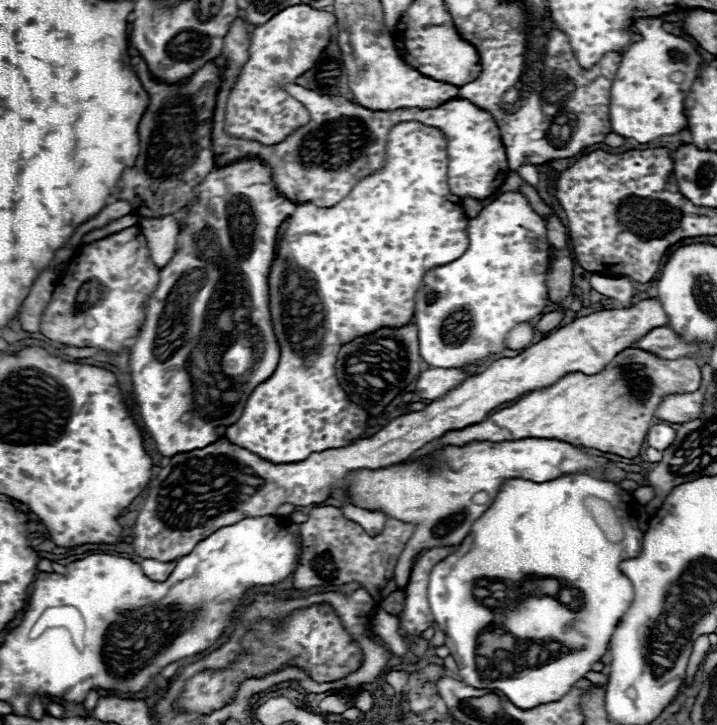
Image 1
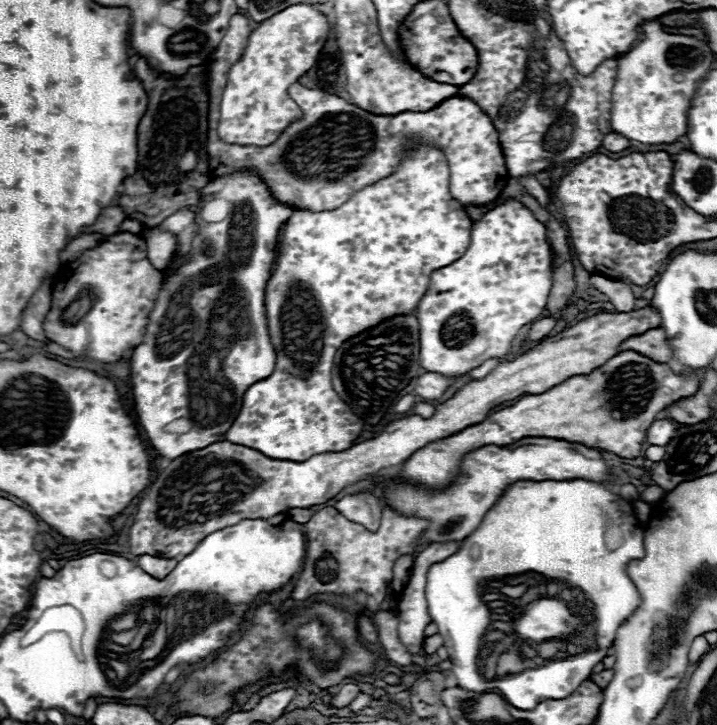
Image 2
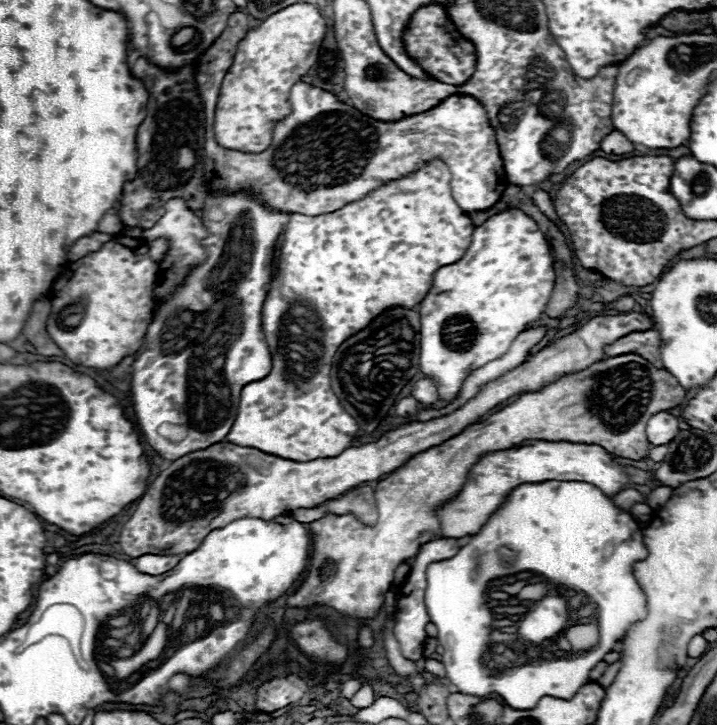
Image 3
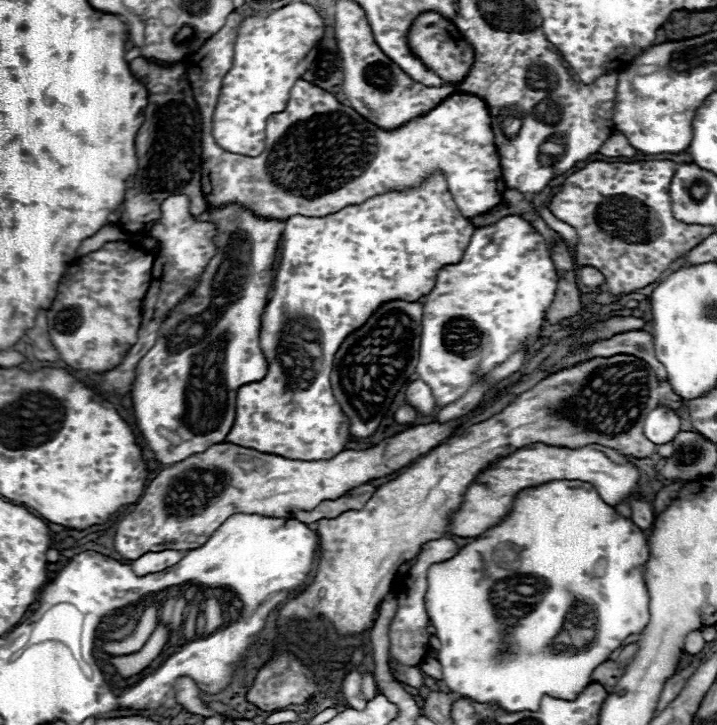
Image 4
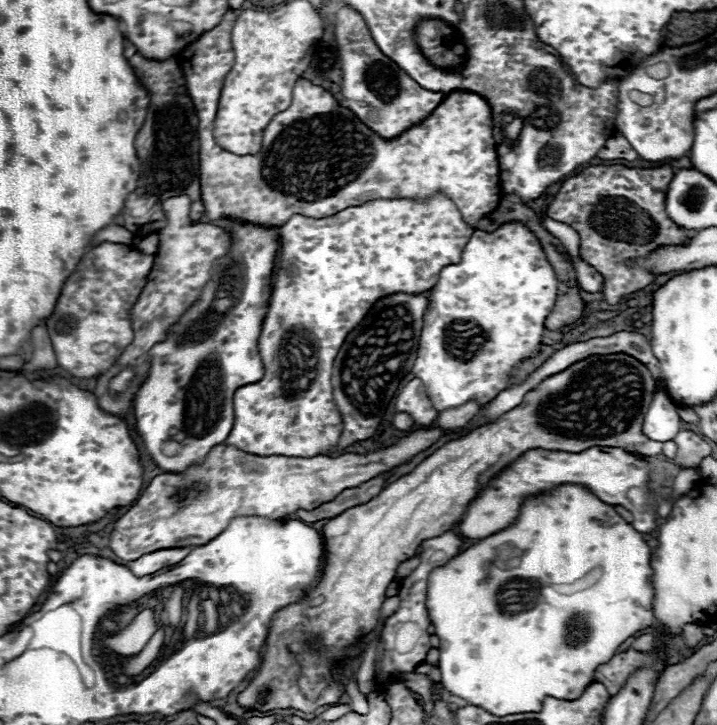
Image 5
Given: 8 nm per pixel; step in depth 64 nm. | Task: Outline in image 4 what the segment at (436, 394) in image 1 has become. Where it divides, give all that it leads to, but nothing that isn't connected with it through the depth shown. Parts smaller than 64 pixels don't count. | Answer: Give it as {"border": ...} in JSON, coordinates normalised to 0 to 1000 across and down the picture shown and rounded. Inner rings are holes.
{"border":[[[577,524],[572,527],[572,532],[566,535],[566,543],[563,543],[563,554],[572,557],[575,563],[580,563],[589,574],[600,577],[605,574],[605,546],[603,546],[603,538],[589,527],[589,524]]]}

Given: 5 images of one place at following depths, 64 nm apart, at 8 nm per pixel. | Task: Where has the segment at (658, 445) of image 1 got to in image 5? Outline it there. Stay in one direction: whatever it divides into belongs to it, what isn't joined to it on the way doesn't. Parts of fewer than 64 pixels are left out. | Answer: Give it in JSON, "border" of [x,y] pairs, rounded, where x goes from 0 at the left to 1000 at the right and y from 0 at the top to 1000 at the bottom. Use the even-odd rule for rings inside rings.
{"border":[[[915,538],[912,552],[907,554],[907,563],[898,574],[895,596],[907,607],[929,610],[929,607],[940,607],[946,593],[948,593],[948,577],[943,557],[923,538]]]}

